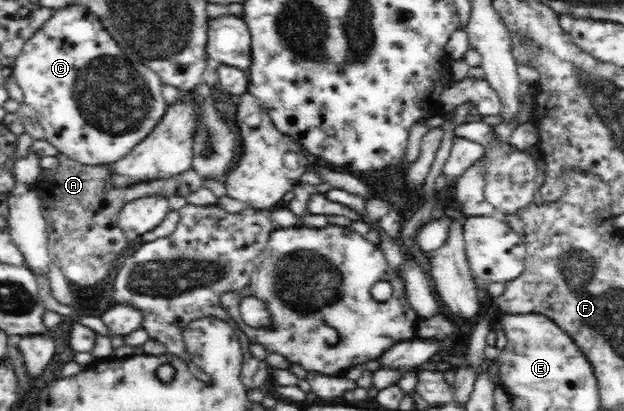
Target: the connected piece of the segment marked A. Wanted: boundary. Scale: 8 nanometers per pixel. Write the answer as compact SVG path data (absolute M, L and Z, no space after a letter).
M59 152L57 168L45 170L41 178L29 185L35 192L39 209L46 220L49 236L49 252L57 268L69 282L91 286L106 278L113 270L112 263L120 251L130 244L126 231L119 227L118 212L127 200L146 193L163 192L187 196L203 186L204 177L191 168L173 176L149 177L117 183L117 168L114 164L87 165Z

